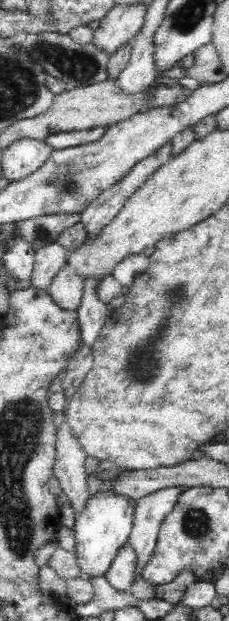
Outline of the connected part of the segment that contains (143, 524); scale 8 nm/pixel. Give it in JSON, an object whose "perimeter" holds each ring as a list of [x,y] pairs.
{"perimeter":[[[166,488],[160,492],[154,492],[146,498],[142,498],[138,504],[134,504],[132,514],[132,528],[128,534],[128,544],[136,552],[136,564],[134,564],[134,576],[132,576],[132,590],[138,580],[144,578],[144,568],[148,562],[152,562],[156,542],[158,542],[158,526],[162,520],[172,512],[172,506],[176,504],[176,498],[184,492],[184,488]]]}

